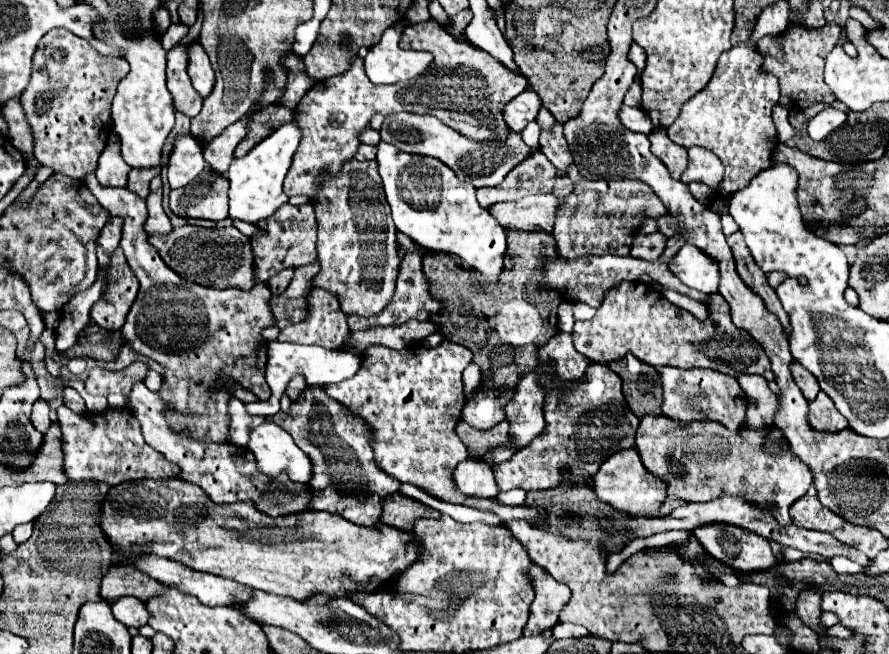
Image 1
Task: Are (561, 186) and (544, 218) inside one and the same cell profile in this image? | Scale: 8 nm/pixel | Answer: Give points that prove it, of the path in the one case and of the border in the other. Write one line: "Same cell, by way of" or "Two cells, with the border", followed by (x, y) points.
Two cells, with the border (487, 208), (490, 208), (492, 205), (495, 205), (499, 202), (517, 201), (518, 199), (537, 194), (554, 194), (556, 197), (562, 199)

